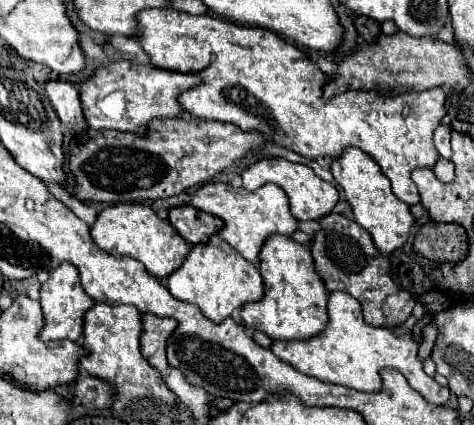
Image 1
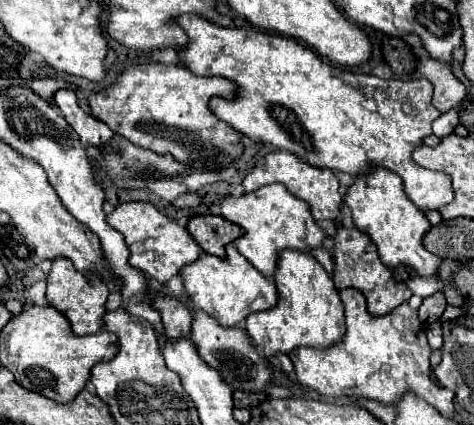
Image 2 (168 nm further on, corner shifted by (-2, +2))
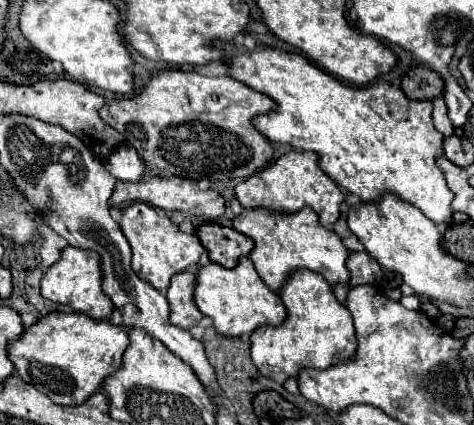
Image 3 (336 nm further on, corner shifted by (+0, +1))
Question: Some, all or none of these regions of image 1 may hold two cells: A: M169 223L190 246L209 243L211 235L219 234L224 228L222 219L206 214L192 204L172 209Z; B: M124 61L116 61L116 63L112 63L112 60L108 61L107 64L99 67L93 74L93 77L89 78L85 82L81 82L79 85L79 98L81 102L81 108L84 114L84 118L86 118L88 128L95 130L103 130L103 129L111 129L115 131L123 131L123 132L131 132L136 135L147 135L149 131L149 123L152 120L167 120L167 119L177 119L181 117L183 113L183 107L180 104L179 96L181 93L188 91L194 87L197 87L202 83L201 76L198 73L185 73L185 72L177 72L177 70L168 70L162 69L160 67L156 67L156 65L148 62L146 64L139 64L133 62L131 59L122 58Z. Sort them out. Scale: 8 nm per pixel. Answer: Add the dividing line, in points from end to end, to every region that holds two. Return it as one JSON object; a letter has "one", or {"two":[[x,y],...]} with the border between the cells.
{"A":"one","B":"one"}

